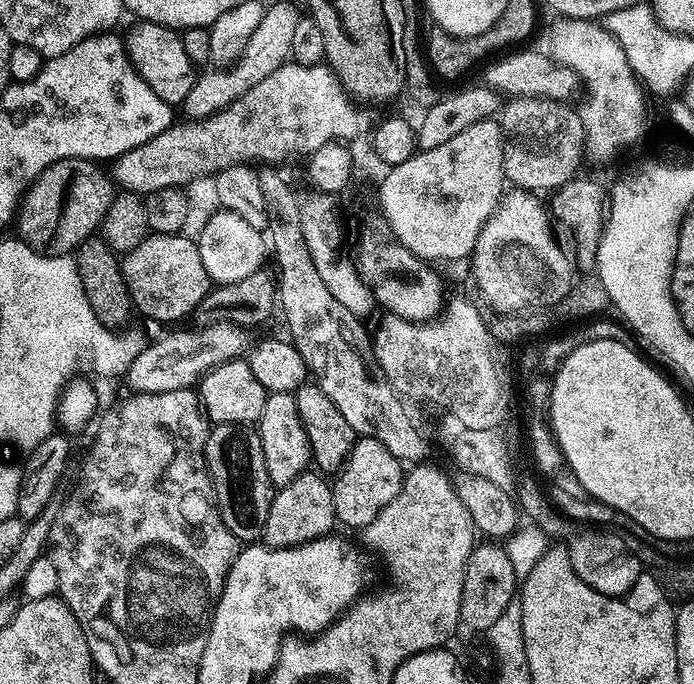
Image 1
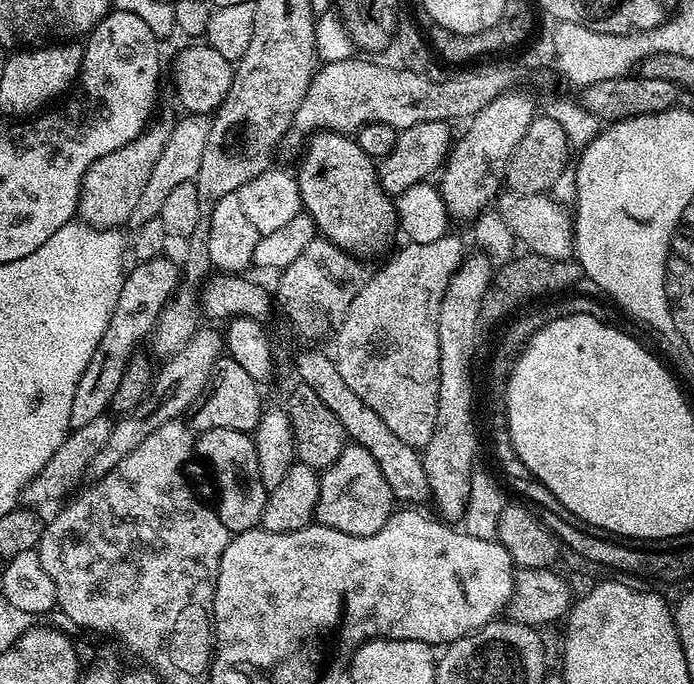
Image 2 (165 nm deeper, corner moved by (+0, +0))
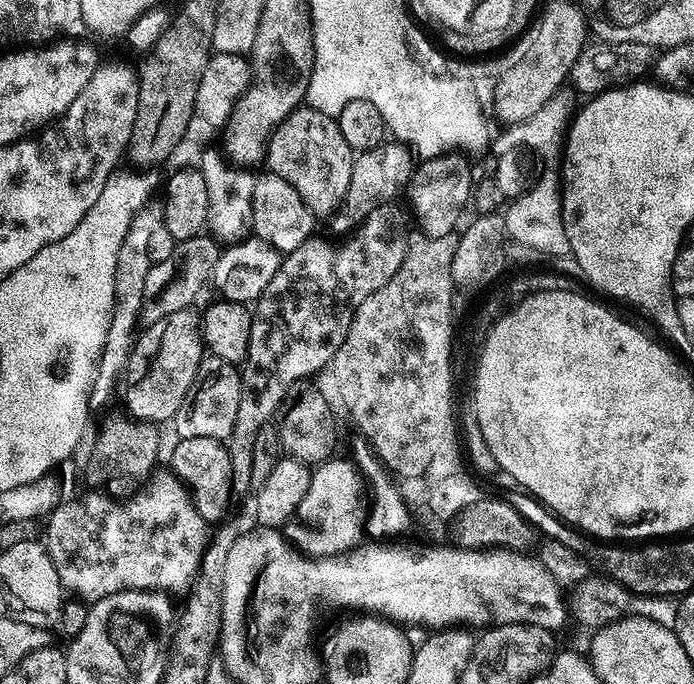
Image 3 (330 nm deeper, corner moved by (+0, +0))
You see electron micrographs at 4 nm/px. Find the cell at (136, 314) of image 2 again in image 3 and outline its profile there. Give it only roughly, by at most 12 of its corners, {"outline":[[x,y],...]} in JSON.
{"outline":[[201,234],[146,276],[145,325],[189,309],[221,245]]}

